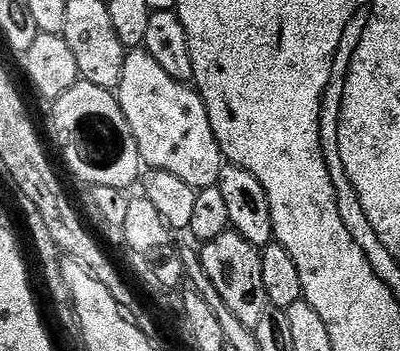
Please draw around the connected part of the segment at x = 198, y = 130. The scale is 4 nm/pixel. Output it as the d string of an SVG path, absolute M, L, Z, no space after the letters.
M131 50L122 61L122 75L116 84L116 107L128 135L130 130L132 143L134 138L137 158L143 164L146 162L147 168L172 173L172 177L180 177L184 185L195 189L213 187L218 181L220 152L200 110L202 96L178 82L182 81L164 73L145 50Z

